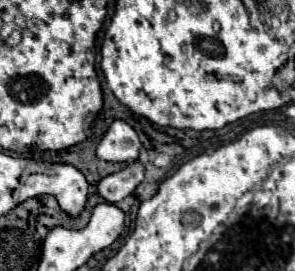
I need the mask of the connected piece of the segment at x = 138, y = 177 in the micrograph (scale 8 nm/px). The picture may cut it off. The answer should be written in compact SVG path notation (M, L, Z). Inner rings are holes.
M133 161L123 171L101 179L101 183L97 187L97 193L107 203L117 203L117 201L125 199L129 193L133 193L135 187L143 181L143 177L145 177L143 163L141 161Z

